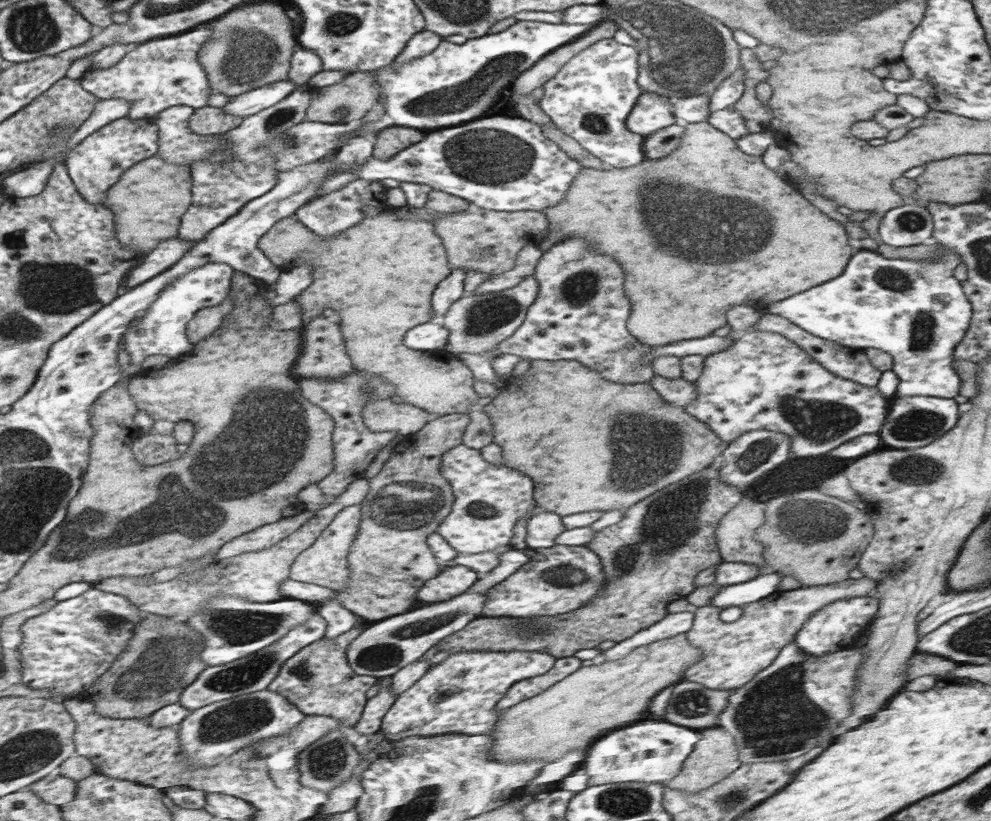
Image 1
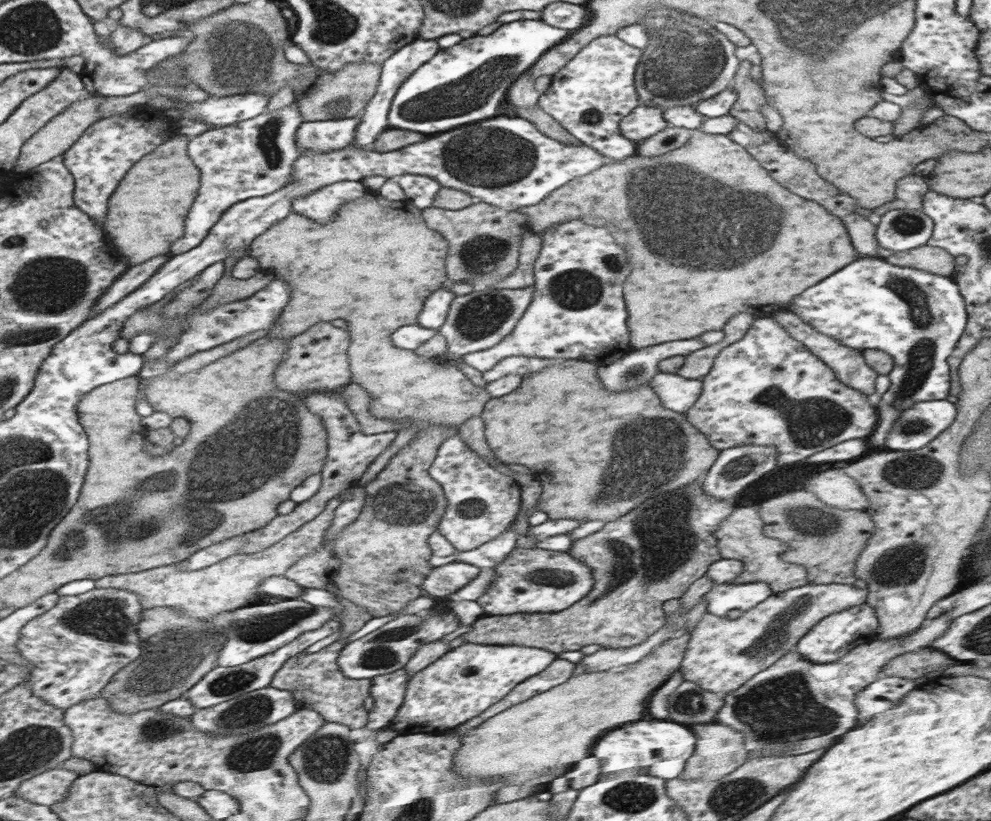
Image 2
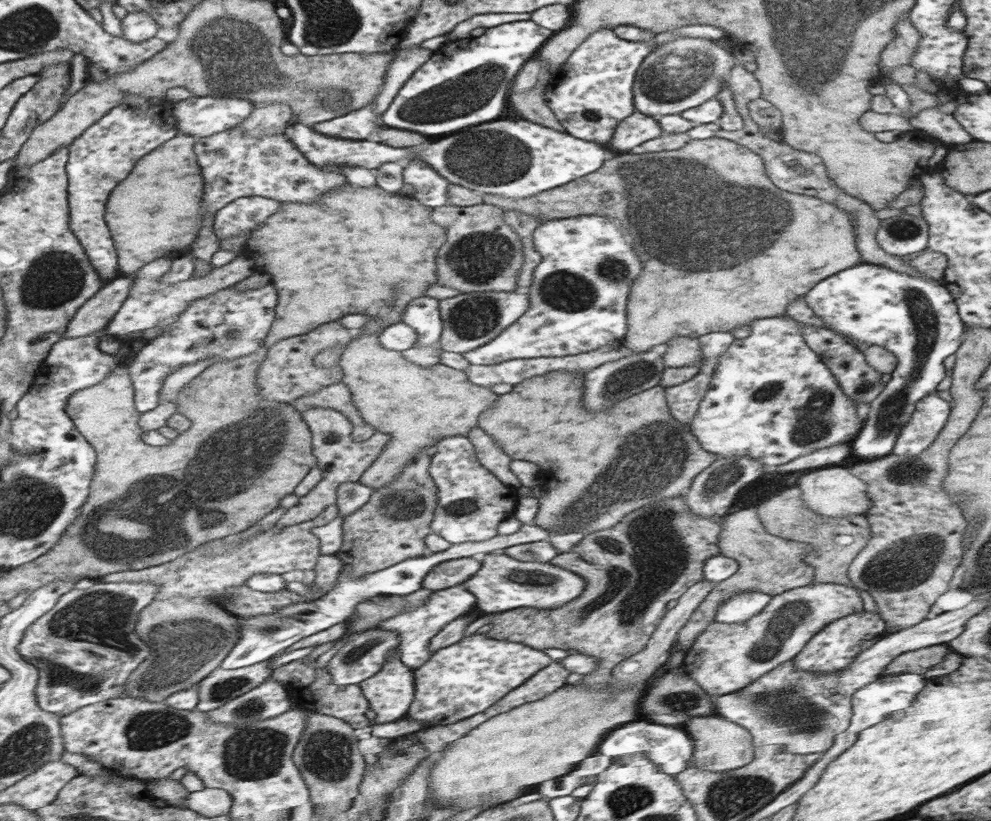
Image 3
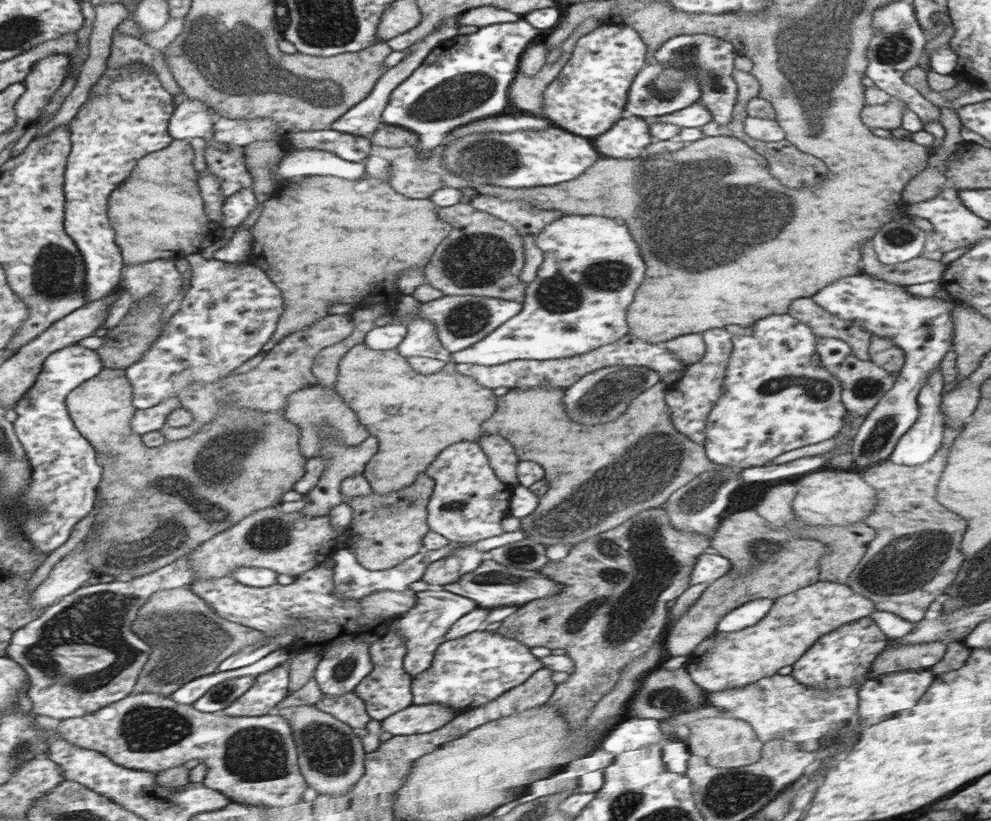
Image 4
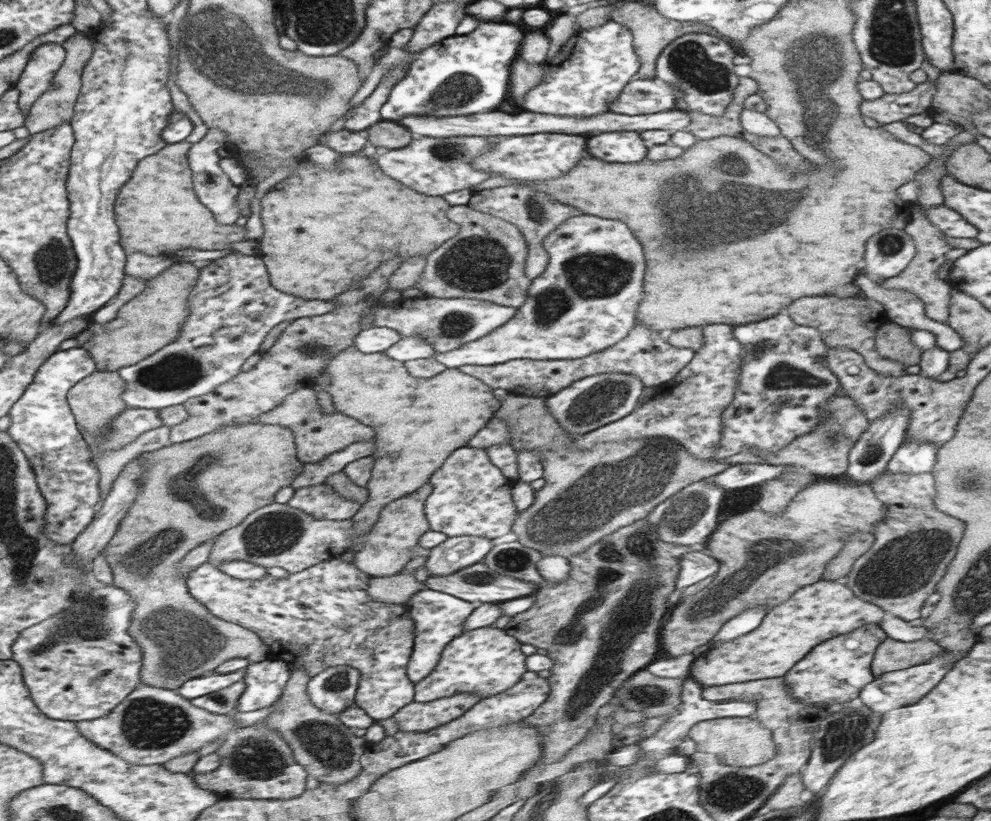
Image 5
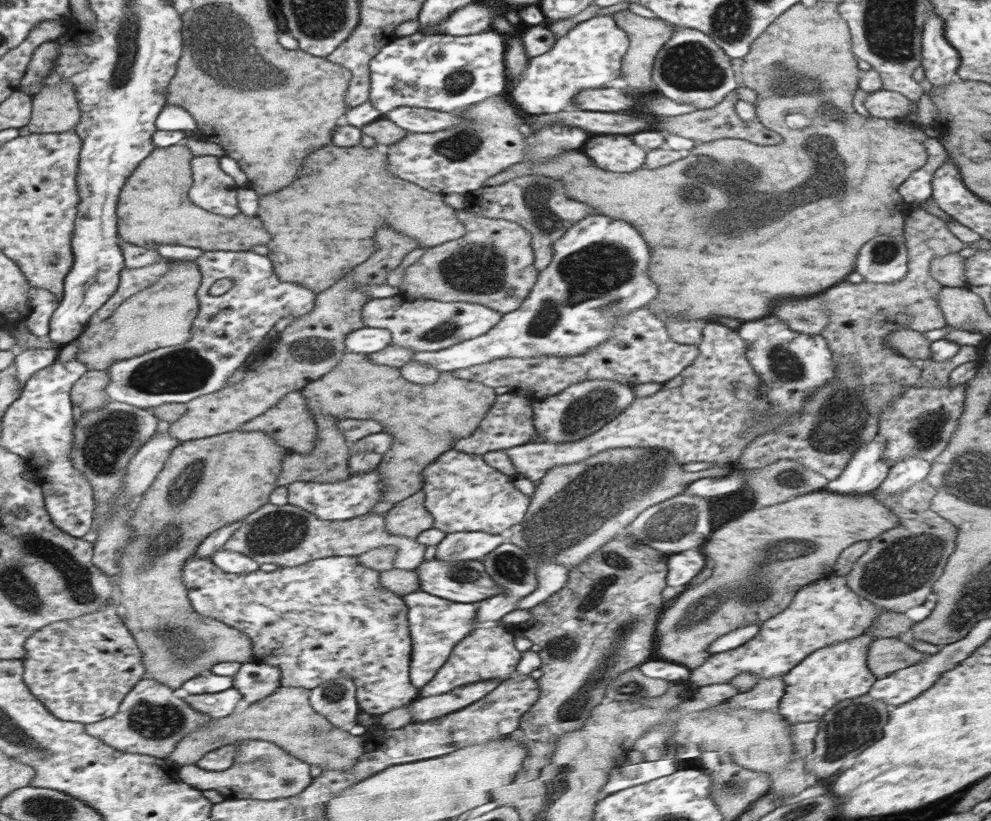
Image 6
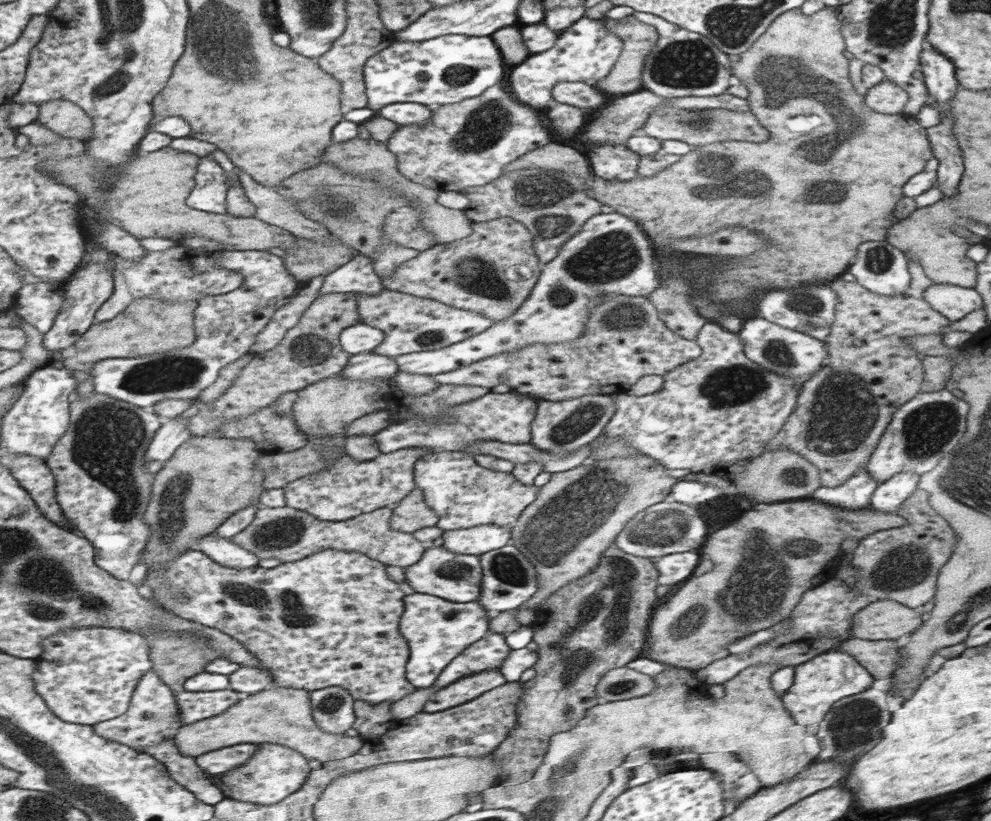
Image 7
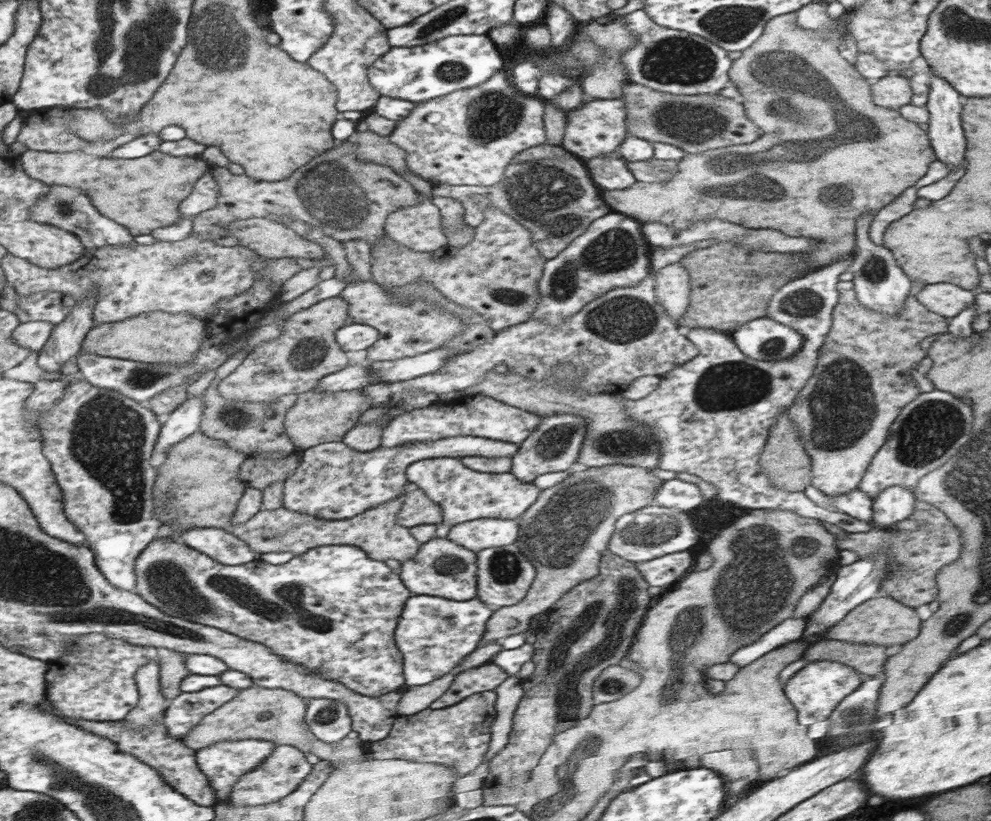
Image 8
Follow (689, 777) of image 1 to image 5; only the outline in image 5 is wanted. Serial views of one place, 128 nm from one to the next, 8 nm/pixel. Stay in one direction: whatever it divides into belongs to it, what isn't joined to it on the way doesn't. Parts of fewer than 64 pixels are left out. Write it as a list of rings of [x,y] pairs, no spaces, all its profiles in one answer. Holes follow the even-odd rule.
[[[715,718],[715,720],[705,720],[699,722],[701,726],[695,724],[689,734],[695,734],[697,728],[701,730],[701,734],[695,738],[697,742],[697,750],[699,752],[711,752],[717,756],[717,760],[721,760],[721,764],[733,764],[734,767],[749,768],[763,764],[767,760],[771,760],[776,753],[776,746],[771,739],[771,732],[763,726],[759,726],[759,722],[755,718]]]

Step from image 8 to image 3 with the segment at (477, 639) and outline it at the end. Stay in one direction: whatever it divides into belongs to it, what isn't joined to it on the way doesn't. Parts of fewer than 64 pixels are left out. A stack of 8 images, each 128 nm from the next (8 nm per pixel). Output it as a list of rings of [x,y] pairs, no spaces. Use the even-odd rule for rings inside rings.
[[[461,584],[444,588],[440,591],[431,591],[421,606],[417,606],[414,610],[407,613],[385,619],[383,628],[397,632],[397,636],[400,637],[399,643],[397,643],[400,661],[407,665],[409,670],[415,672],[416,668],[423,666],[424,662],[430,657],[431,652],[429,652],[428,644],[433,636],[447,623],[451,623],[455,618],[467,614],[475,604],[473,594],[463,588]]]

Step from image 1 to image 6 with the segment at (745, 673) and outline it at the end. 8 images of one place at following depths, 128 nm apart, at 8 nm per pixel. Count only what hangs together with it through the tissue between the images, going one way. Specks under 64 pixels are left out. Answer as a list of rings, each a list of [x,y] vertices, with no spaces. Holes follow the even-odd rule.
[[[831,575],[825,580],[802,586],[784,611],[761,623],[751,640],[734,650],[711,654],[699,666],[690,670],[688,681],[695,687],[700,687],[729,683],[744,672],[755,674],[759,678],[783,676],[813,651],[863,634],[877,620],[882,609],[864,597],[857,596],[845,582],[843,577]]]

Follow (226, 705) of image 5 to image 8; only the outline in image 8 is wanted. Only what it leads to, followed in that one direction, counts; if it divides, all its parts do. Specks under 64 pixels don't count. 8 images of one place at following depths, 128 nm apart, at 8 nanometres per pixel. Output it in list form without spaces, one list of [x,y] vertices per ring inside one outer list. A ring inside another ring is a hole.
[[[223,684],[199,692],[182,692],[170,702],[162,723],[177,740],[182,740],[208,714],[223,707],[240,692],[241,689]]]

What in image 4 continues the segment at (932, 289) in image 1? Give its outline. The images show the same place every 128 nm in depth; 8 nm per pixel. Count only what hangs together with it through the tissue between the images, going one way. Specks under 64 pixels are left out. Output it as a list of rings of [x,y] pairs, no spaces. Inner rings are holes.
[[[853,274],[829,284],[812,296],[821,308],[831,315],[841,316],[850,324],[869,331],[871,335],[887,337],[893,345],[903,351],[903,366],[899,368],[893,388],[880,398],[880,403],[865,415],[865,420],[857,428],[851,438],[852,461],[857,468],[873,467],[885,462],[899,442],[900,436],[912,428],[919,418],[918,397],[929,375],[940,366],[945,354],[952,348],[954,340],[953,302],[937,300],[935,296],[917,298],[911,296],[904,285],[889,284],[885,280],[877,280],[877,276],[869,274]]]

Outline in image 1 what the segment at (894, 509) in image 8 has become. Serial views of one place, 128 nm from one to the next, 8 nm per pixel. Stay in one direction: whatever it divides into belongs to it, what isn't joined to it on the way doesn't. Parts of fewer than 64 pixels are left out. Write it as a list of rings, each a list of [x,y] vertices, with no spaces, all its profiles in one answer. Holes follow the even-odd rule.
[[[935,397],[895,398],[888,413],[888,421],[878,436],[889,448],[908,449],[929,445],[942,434],[947,433],[958,422],[958,404],[953,399]]]

